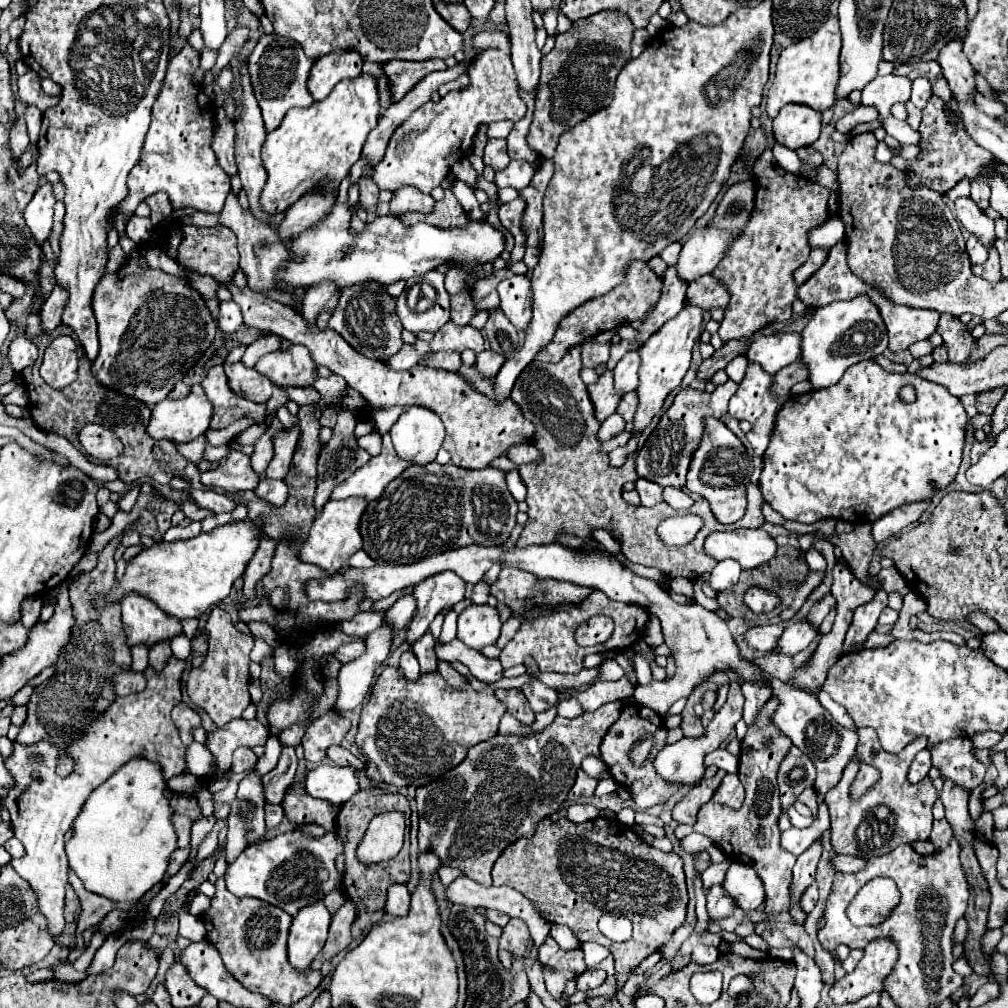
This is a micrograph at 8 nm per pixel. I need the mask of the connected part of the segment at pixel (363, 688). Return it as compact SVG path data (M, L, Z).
M380 626L378 630L368 634L366 640L368 650L360 658L344 664L338 672L338 700L332 712L342 714L354 710L364 702L366 694L372 688L374 672L386 660L390 644L392 644L392 634L386 626Z

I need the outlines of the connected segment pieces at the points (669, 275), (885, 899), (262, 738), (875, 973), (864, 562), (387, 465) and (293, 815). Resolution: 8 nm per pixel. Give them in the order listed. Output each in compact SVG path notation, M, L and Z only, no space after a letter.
M670 266L664 274L662 296L660 296L656 308L646 316L642 328L638 330L638 342L646 342L650 334L654 334L664 322L672 320L684 308L686 290L688 290L688 282L682 282L682 278L678 278L678 272L674 270L674 266Z
M874 878L860 888L848 908L848 916L858 926L880 924L890 916L898 898L898 888L890 878Z
M236 718L234 722L228 722L224 728L216 728L212 734L208 734L206 746L216 756L216 774L214 778L222 776L230 764L232 764L232 752L240 746L264 746L270 732L264 724L254 720Z
M876 938L864 948L864 956L854 968L854 972L836 980L830 998L836 1006L846 1002L858 1002L862 996L870 992L882 992L884 980L890 970L894 970L894 962L898 960L898 946L890 940Z
M768 502L762 504L762 514L768 522L772 524L780 524L784 526L786 530L790 532L796 532L796 534L810 534L810 532L820 532L824 534L826 540L830 540L834 546L838 546L842 552L844 552L844 558L846 562L852 566L852 572L854 576L872 586L876 580L868 574L868 566L870 566L870 560L876 552L876 542L872 540L870 536L870 530L872 530L872 524L856 524L854 532L850 534L838 534L836 532L836 520L834 518L826 518L826 520L818 520L814 522L812 526L808 524L798 524L798 522L790 522L786 518L782 518L778 512L774 512L770 508Z
M382 436L382 454L370 458L366 466L356 470L346 482L338 484L332 492L334 500L350 498L350 496L362 496L368 500L374 500L382 494L386 484L390 484L402 470L410 466L410 462L398 458L398 454L392 448L390 436Z
M292 784L290 790L284 794L282 808L286 818L298 826L298 824L308 824L316 822L324 826L328 832L336 830L336 816L330 810L330 802L320 800L320 798L310 798L306 794L306 788L300 784Z

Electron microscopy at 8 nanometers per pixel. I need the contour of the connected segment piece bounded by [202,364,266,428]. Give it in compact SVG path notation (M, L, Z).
M220 364L208 370L206 378L202 380L202 388L214 406L214 414L210 422L212 428L230 426L234 420L244 416L256 420L256 424L266 424L266 404L256 404L242 396L236 396L230 390L224 368Z

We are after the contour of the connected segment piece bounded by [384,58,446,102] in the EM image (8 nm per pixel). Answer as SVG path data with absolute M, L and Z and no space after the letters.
M390 60L384 64L384 72L390 78L392 84L392 98L398 102L404 98L404 94L414 88L426 74L446 70L446 62L436 60L424 60L424 62L406 62L406 60Z

